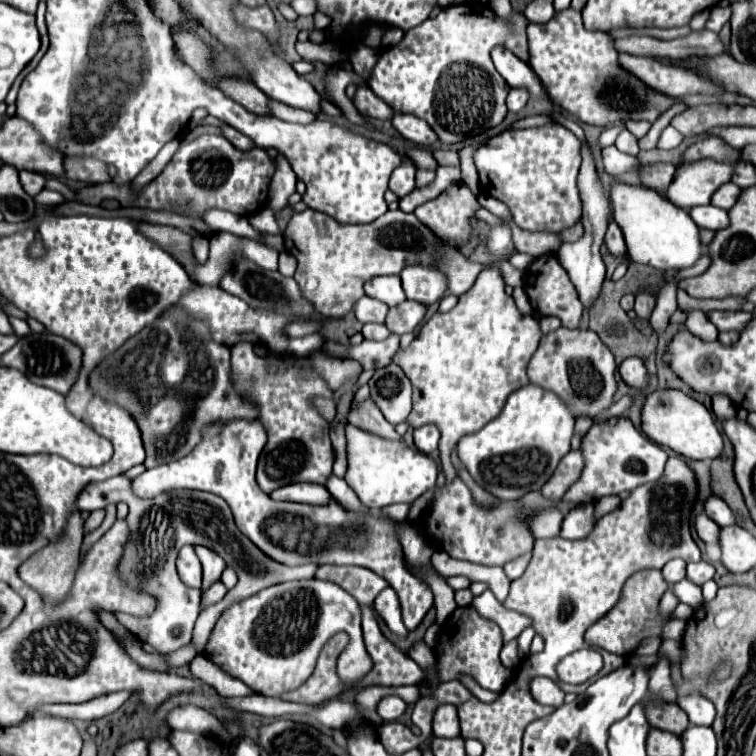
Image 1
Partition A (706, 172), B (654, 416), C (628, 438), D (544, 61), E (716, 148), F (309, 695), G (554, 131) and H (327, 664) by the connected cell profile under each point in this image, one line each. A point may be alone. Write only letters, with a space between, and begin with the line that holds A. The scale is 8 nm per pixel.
A
B
C
D
E
F H
G

